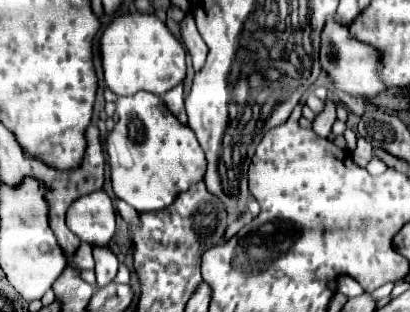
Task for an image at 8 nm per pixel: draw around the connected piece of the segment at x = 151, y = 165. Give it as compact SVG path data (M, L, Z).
M137 91L135 95L107 95L115 103L119 121L107 137L111 163L111 183L117 199L127 201L137 211L163 209L175 201L177 193L203 179L207 159L191 129L181 125L167 109L161 95Z

